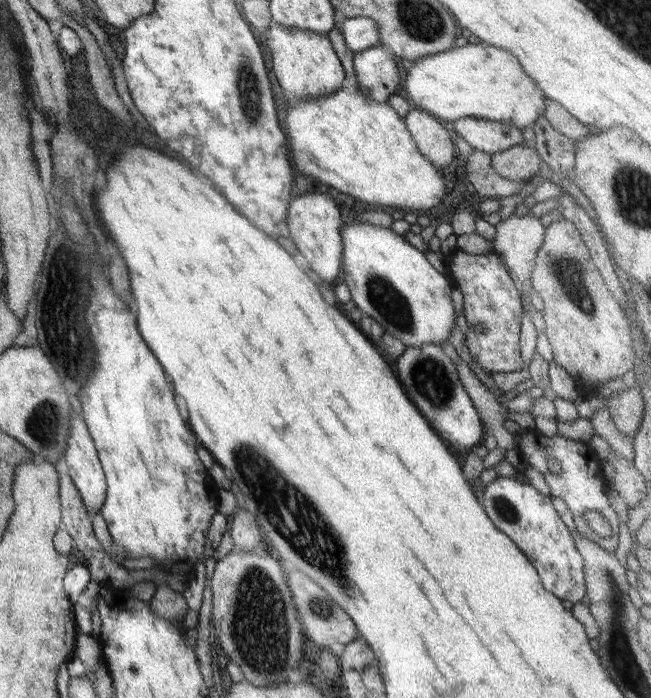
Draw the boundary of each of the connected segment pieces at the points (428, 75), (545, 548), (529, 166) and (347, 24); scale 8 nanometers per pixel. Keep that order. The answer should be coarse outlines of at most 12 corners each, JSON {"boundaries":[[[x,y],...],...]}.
{"boundaries":[[[468,44],[416,62],[402,94],[437,119],[533,127],[518,60]],[[498,476],[484,489],[494,526],[546,590],[581,603],[583,558],[550,497]],[[532,145],[492,153],[494,172],[515,183],[534,179],[542,158]],[[344,18],[342,36],[354,53],[381,44],[376,22]]]}

